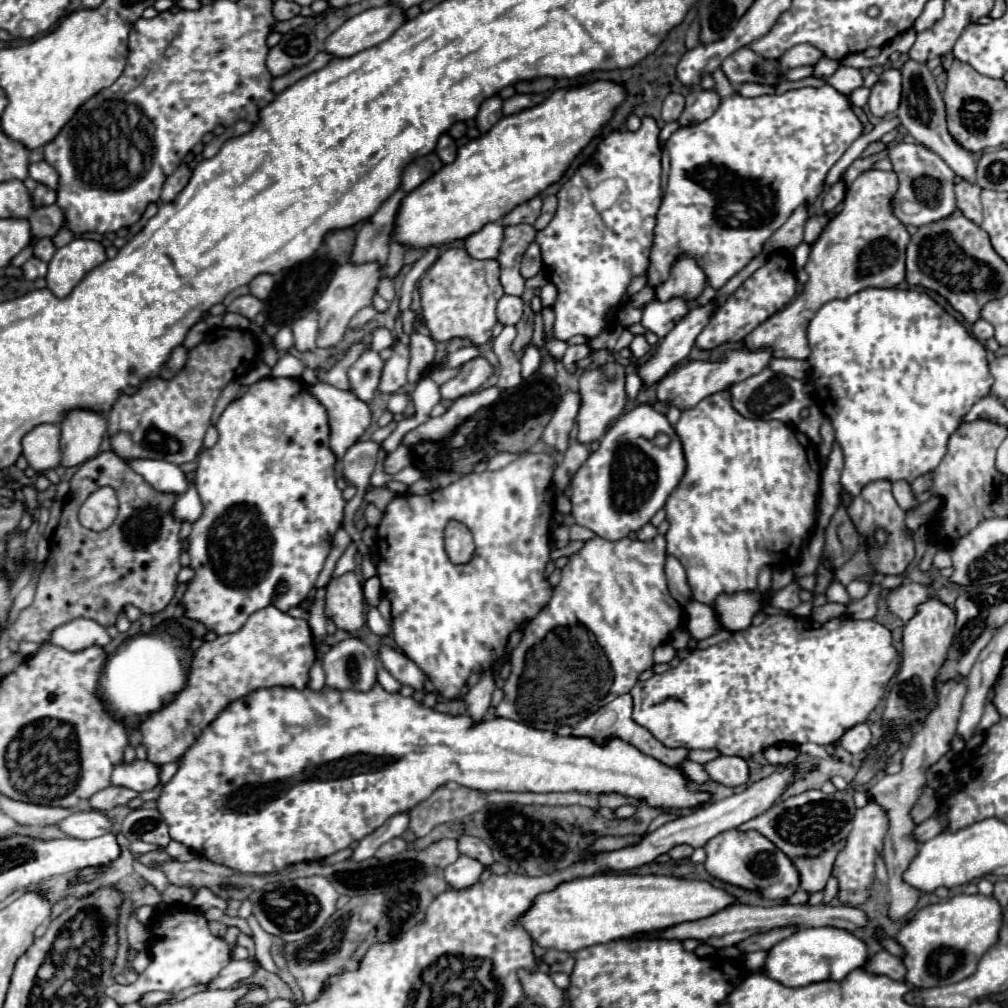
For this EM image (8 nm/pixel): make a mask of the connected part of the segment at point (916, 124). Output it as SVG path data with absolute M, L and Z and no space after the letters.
M909 59L903 67L901 67L901 75L903 75L903 93L901 93L901 105L897 109L897 115L901 119L901 125L925 147L929 147L931 151L935 151L957 175L961 175L967 181L975 181L975 159L973 155L969 155L965 149L961 149L953 137L947 131L947 123L945 123L945 103L941 99L941 93L935 85L935 79L931 75L931 71L927 69L925 63L913 61Z

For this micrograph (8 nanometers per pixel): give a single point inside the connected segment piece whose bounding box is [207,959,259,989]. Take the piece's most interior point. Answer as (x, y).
(236, 971)

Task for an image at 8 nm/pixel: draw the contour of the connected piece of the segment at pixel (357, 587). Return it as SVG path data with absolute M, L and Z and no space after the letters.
M353 571L333 577L325 587L325 615L337 625L337 629L357 635L365 623L363 613L365 597L359 577Z

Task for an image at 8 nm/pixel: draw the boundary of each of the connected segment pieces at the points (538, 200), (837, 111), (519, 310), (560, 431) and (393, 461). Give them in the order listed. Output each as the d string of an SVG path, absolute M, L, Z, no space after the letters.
M537 195L537 197L529 199L529 201L517 205L513 211L509 211L509 213L501 219L501 223L503 223L503 225L519 225L519 223L529 223L529 225L533 225L535 219L537 219L539 213L541 213L541 203L543 203L543 197Z
M717 69L713 73L717 85L717 93L721 95L721 105L719 109L705 121L695 123L695 125L687 125L681 127L679 131L675 131L669 137L669 153L671 153L671 169L669 169L669 181L667 181L667 189L663 195L663 203L659 207L657 213L657 225L655 225L655 237L653 237L653 249L651 249L651 257L649 257L649 267L647 267L647 285L649 287L657 287L661 283L665 283L669 279L669 271L671 267L677 263L679 257L693 257L697 261L697 265L703 269L703 273L707 275L707 283L719 291L733 275L737 275L753 257L757 257L763 251L763 245L767 243L767 239L789 219L789 215L801 205L801 203L813 203L817 199L817 195L823 191L823 181L827 171L839 161L839 157L845 153L845 149L863 133L863 125L859 123L859 119L855 117L855 113L851 111L849 101L837 93L831 85L813 89L813 87L805 87L805 89L791 89L785 91L781 95L761 95L761 97L743 97L739 95L731 83L727 81L727 77L723 75L721 69Z
M503 295L497 303L497 321L503 325L515 325L523 315L523 299Z
M567 391L561 397L561 401L559 401L551 421L549 421L549 425L543 431L543 441L551 451L555 451L555 453L565 453L567 451L569 433L573 429L575 417L577 417L579 401L581 401L579 393L573 393L573 391Z
M399 445L395 453L387 455L387 459L385 459L385 473L395 475L395 473L399 473L403 467L407 467L409 463L411 463L411 453L409 453L409 449L407 449L405 445Z

